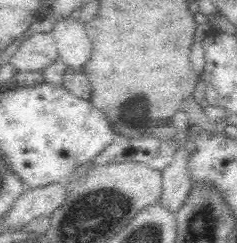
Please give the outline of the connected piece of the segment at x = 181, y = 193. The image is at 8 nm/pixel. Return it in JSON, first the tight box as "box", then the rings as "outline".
{"box":[158,146,189,217],"outline":[[[182,146],[175,159],[162,169],[162,194],[158,203],[167,210],[167,214],[173,214],[173,217],[188,198],[189,184],[187,172],[184,171],[184,166],[187,165],[185,157],[187,150]]]}

